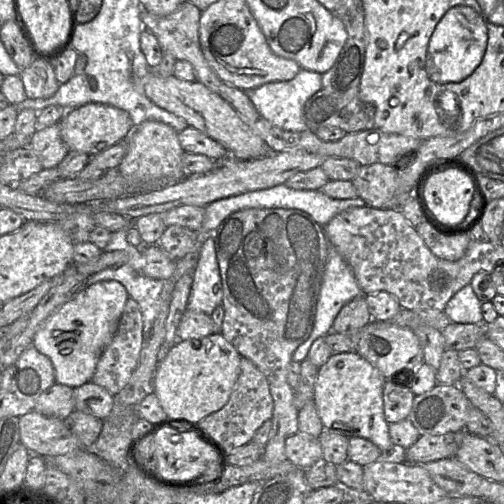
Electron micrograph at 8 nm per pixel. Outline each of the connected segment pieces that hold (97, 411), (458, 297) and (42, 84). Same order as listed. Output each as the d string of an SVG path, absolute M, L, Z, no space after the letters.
M93 382L73 388L73 399L75 410L93 415L101 420L111 415L114 396Z
M468 284L452 296L444 312L452 322L483 324L481 304L482 302L476 296L471 284Z
M34 59L31 64L21 70L26 97L29 99L42 99L53 96L59 86L51 62Z

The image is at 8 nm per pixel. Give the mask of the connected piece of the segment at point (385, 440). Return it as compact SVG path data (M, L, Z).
M357 352L333 353L318 371L314 388L314 403L325 430L341 433L348 438L365 438L375 444L384 455L395 452L389 435L389 424L384 417L383 387L387 379Z

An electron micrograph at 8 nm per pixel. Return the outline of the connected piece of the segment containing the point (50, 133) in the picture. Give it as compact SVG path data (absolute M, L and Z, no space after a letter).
M60 123L38 128L29 142L29 147L39 157L43 169L57 167L69 152L61 137Z

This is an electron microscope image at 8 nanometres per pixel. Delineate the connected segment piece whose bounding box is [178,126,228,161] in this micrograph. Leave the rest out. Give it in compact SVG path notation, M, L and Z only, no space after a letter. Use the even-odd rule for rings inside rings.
M187 126L178 133L178 140L185 152L202 154L218 161L228 156L225 147L204 132Z

